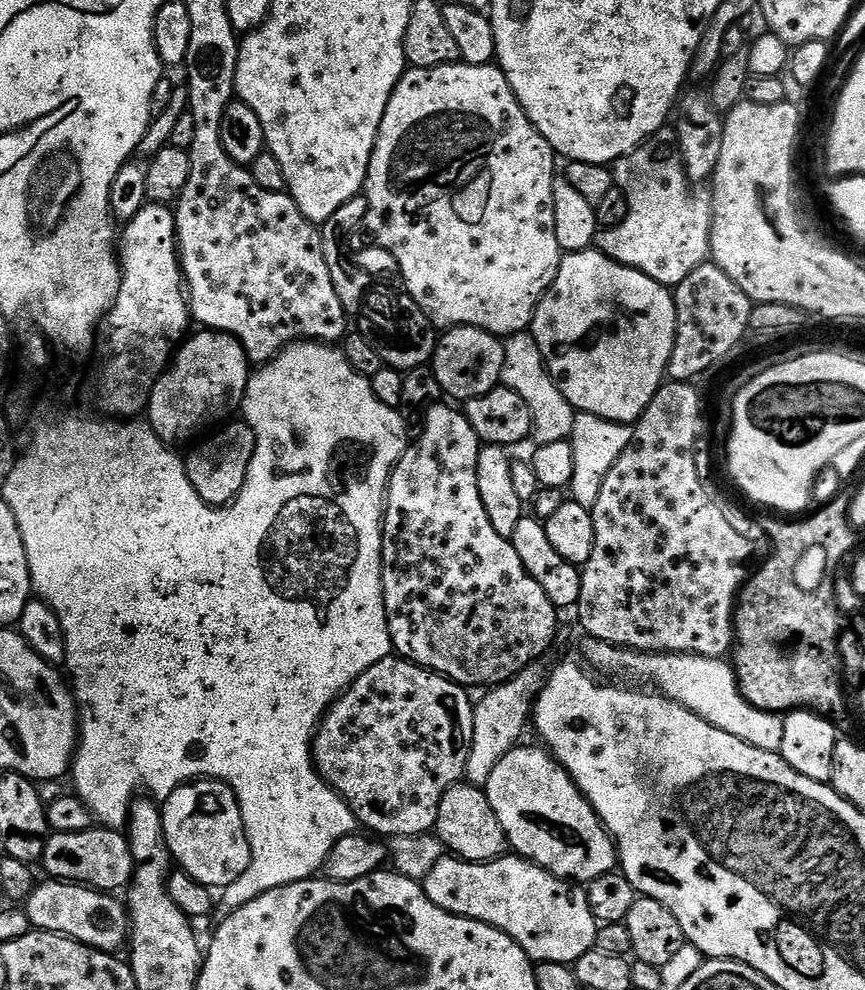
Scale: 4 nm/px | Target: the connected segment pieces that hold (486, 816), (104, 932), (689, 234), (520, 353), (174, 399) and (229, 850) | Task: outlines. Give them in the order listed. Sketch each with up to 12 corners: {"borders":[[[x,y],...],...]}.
{"borders":[[[467,782],[442,798],[434,832],[475,864],[510,848],[487,791]],[[37,883],[33,929],[115,953],[130,921],[115,895]],[[675,127],[615,161],[603,256],[665,286],[712,251],[712,197]],[[531,331],[507,337],[503,387],[530,406],[540,444],[568,440],[578,415]],[[225,332],[181,343],[148,400],[169,446],[239,413],[250,361]],[[201,778],[162,804],[171,859],[209,890],[252,866],[236,792]]]}

